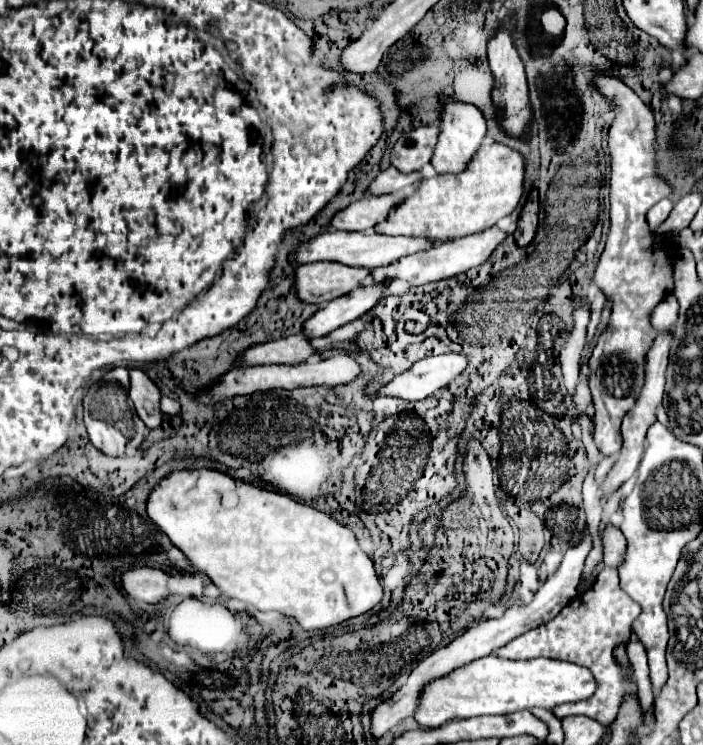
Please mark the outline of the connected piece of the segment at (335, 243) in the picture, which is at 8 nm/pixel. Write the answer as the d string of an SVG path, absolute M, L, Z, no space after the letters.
M330 231L322 233L322 237L314 237L310 245L302 245L298 249L298 263L310 263L310 261L342 261L344 265L366 265L368 269L392 265L402 257L414 255L418 251L426 251L436 247L438 241L434 239L418 239L418 237L390 237L382 233L350 233L350 231Z

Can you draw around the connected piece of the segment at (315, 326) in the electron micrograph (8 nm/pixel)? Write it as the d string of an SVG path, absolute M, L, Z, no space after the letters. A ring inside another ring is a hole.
M368 283L360 285L358 289L352 289L350 293L330 301L326 307L322 307L314 317L310 317L304 325L304 333L308 337L324 337L330 331L354 321L356 317L370 311L388 291L388 283Z

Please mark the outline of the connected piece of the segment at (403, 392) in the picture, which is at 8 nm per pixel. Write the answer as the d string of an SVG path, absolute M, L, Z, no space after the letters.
M446 353L438 357L428 357L412 365L412 369L396 375L388 385L384 385L378 395L396 395L410 401L420 401L432 397L438 389L446 387L450 381L460 377L468 367L470 359L462 353Z

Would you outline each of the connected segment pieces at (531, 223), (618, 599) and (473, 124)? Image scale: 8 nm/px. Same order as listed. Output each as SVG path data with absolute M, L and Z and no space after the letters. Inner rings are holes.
M532 191L522 213L520 213L520 221L518 221L518 229L514 233L514 241L520 247L528 247L534 237L536 237L536 229L538 229L538 193Z
M602 569L598 575L596 583L592 589L580 593L574 601L562 609L558 617L552 621L532 629L530 633L524 633L498 649L496 653L506 659L532 659L532 657L550 657L550 659L562 659L562 661L572 661L578 665L586 665L592 669L594 679L598 681L598 693L586 701L574 703L574 705L560 705L552 713L556 717L566 717L566 715L586 715L592 717L604 725L610 725L618 713L618 705L622 703L622 695L630 687L634 691L634 683L626 683L622 679L622 669L618 669L612 649L616 647L618 641L626 641L630 637L630 625L632 621L640 615L640 605L632 601L618 585L618 571L614 569Z
M454 103L444 105L442 123L440 123L440 139L434 149L432 167L440 175L466 171L472 155L480 149L484 137L486 137L486 119L478 109L474 109L474 105L454 105Z

